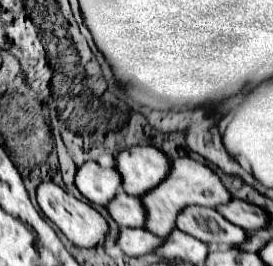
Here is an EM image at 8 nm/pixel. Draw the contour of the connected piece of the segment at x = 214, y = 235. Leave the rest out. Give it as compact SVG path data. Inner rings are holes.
M207 207L183 209L177 217L177 229L199 241L229 247L241 247L249 239L249 233L243 227L227 221L219 211Z

